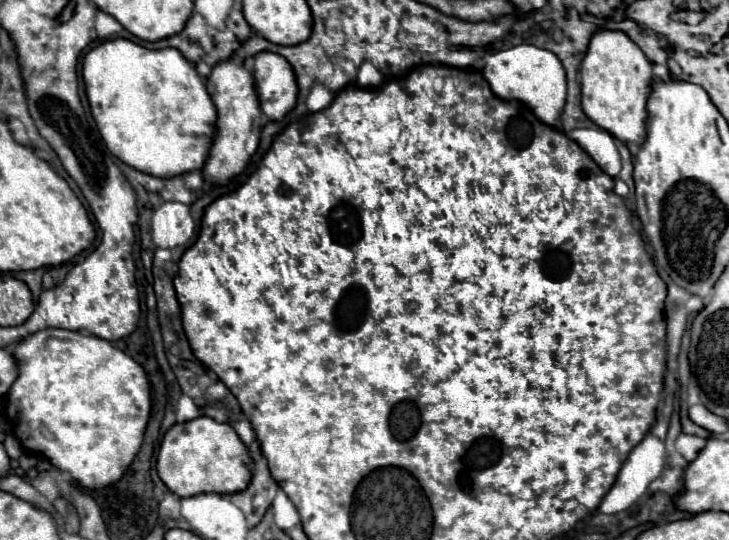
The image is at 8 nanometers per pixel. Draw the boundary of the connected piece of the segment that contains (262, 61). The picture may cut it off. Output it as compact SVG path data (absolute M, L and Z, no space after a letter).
M264 51L256 55L252 73L262 113L270 121L280 121L294 107L298 95L294 71L280 55Z

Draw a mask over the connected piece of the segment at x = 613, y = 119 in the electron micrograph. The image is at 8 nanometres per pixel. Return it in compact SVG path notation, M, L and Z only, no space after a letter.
M596 31L580 65L582 109L604 131L622 143L642 145L648 133L648 97L652 93L652 63L622 31Z

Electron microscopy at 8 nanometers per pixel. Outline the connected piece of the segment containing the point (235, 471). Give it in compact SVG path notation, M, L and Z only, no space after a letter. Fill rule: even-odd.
M198 417L190 423L176 423L162 439L158 453L158 475L164 485L178 497L194 497L200 493L230 495L240 493L250 483L250 457L228 423L216 423L210 417Z

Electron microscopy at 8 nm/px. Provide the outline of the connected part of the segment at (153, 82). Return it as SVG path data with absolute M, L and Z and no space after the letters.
M126 39L104 41L94 47L82 63L82 79L86 85L88 103L100 135L110 149L126 165L158 177L176 177L204 167L216 121L216 107L206 91L204 79L192 63L186 63L178 49L146 49Z

